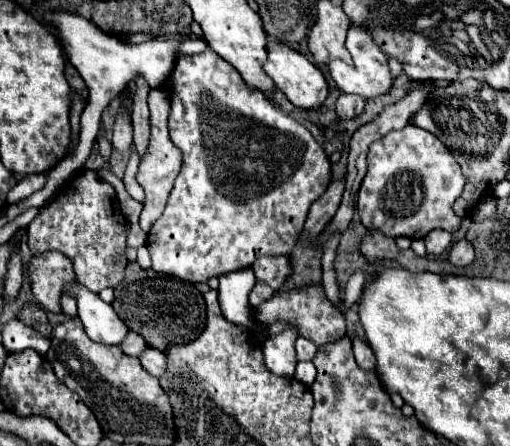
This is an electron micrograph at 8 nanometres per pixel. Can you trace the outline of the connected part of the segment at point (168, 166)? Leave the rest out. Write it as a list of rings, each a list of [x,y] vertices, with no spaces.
[[[151,90],[149,92],[149,110],[151,110],[151,138],[149,138],[149,146],[147,146],[147,154],[141,158],[139,162],[139,172],[137,172],[137,182],[143,186],[147,186],[147,194],[145,194],[145,204],[143,204],[143,212],[141,212],[141,228],[145,232],[149,232],[151,224],[163,214],[167,198],[173,190],[175,178],[181,170],[183,164],[183,154],[179,148],[173,146],[173,142],[169,140],[169,132],[167,132],[167,116],[169,116],[169,102],[167,102],[167,94],[163,90]]]

